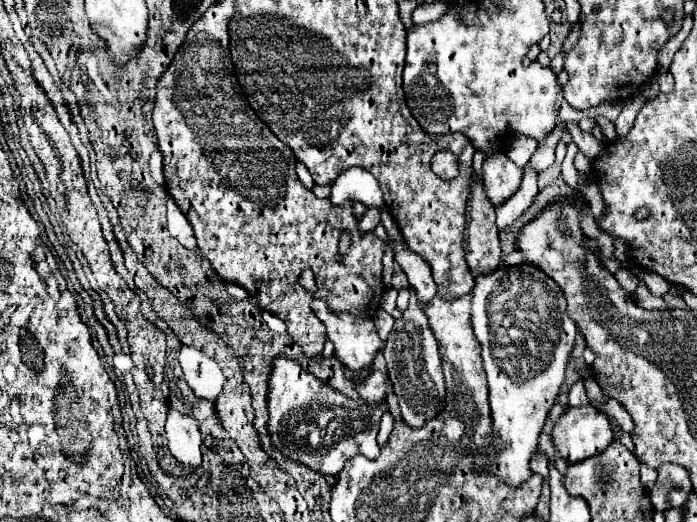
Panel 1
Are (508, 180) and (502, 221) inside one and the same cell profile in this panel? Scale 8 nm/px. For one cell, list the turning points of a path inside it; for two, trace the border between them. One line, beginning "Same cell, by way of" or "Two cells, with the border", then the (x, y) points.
Two cells, with the border (496, 208), (499, 205), (502, 205), (505, 201), (507, 201), (507, 199), (509, 199), (509, 197), (512, 197), (519, 190), (525, 169)

